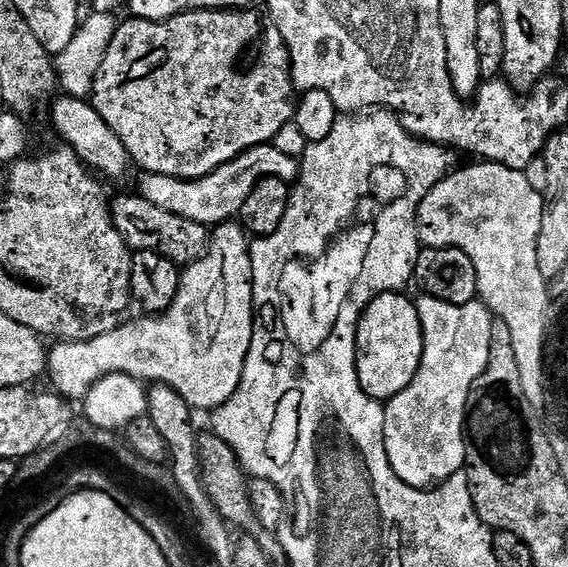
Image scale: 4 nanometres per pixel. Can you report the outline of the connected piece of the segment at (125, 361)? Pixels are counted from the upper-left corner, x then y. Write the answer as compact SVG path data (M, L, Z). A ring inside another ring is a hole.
M226 222L218 224L212 229L209 237L209 242L205 246L205 255L195 263L188 265L182 271L181 281L179 282L179 290L175 294L175 302L171 302L171 306L167 311L160 314L145 314L140 318L142 320L133 320L130 324L121 322L117 328L109 333L101 334L97 338L91 338L90 341L65 341L54 343L47 352L47 380L55 389L57 395L65 397L66 401L77 402L84 401L85 395L102 380L103 377L111 375L113 372L118 372L124 376L130 376L142 382L149 384L165 384L171 390L177 392L179 398L183 398L183 402L189 404L190 408L200 410L202 408L206 414L212 413L216 408L228 402L232 398L235 390L239 386L239 382L243 378L243 366L247 362L247 354L251 350L251 338L253 337L253 317L255 309L253 307L253 263L249 257L249 249L251 247L250 237L247 235L244 228L237 222Z

